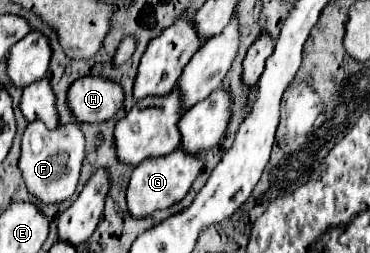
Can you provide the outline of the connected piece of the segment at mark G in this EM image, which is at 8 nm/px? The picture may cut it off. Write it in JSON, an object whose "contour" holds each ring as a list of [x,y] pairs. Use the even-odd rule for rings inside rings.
{"contour":[[[175,149],[167,157],[153,157],[153,159],[147,159],[143,163],[135,165],[129,185],[127,185],[127,209],[129,209],[131,217],[143,219],[143,217],[153,215],[159,209],[167,209],[167,207],[179,203],[187,195],[187,191],[189,191],[191,183],[195,181],[197,173],[201,171],[201,167],[203,167],[203,159],[193,157],[193,155],[185,153],[183,149]]]}

